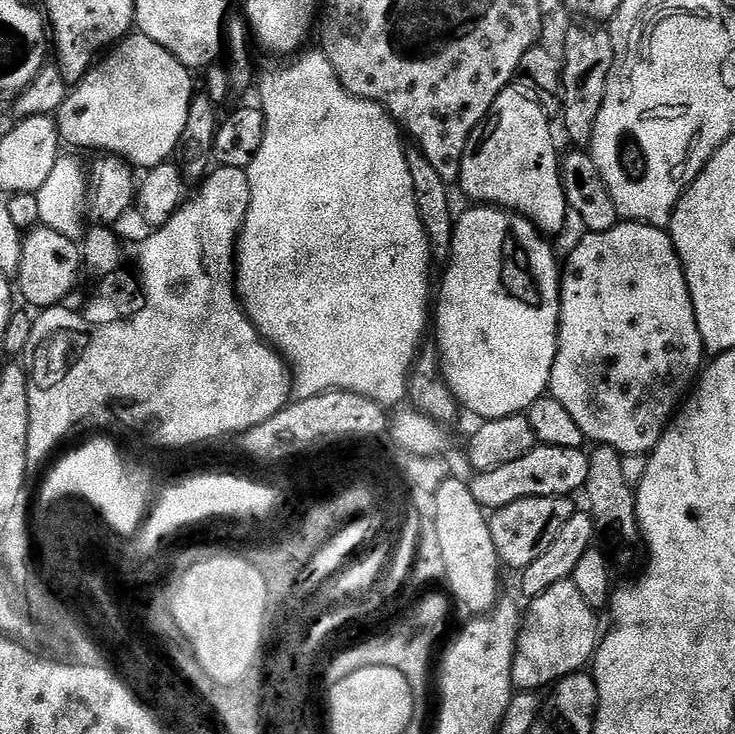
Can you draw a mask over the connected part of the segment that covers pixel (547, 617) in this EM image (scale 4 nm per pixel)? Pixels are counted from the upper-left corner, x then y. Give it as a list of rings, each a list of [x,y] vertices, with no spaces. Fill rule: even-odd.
[[[571,580],[558,582],[558,586],[550,586],[540,596],[531,601],[532,604],[526,608],[526,615],[523,617],[520,626],[520,636],[516,639],[516,657],[512,663],[512,682],[520,690],[541,690],[569,676],[581,671],[593,659],[598,643],[598,632],[596,636],[596,616],[594,611],[578,594],[578,590],[572,585]]]

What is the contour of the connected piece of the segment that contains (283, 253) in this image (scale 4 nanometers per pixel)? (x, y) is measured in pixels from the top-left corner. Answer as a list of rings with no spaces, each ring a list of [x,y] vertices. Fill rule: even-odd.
[[[307,52],[297,55],[293,64],[270,69],[258,80],[258,107],[264,113],[266,138],[262,138],[262,146],[258,149],[258,154],[254,154],[254,162],[250,162],[246,169],[250,182],[250,206],[240,231],[240,239],[236,241],[236,294],[240,297],[244,312],[252,319],[252,325],[260,332],[260,337],[267,340],[291,365],[292,386],[297,397],[310,398],[333,390],[357,392],[379,404],[391,406],[400,399],[403,401],[408,395],[408,377],[412,364],[422,347],[420,339],[424,336],[424,327],[427,324],[429,327],[430,324],[428,271],[433,271],[434,268],[424,223],[414,202],[414,182],[410,182],[406,144],[401,129],[382,105],[349,94],[334,74],[323,52]]]

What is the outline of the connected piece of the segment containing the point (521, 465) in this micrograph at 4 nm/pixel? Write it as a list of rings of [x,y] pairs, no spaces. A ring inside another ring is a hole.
[[[537,443],[526,458],[517,458],[515,462],[506,462],[506,466],[497,466],[494,470],[475,473],[468,480],[470,494],[474,494],[474,502],[486,510],[495,510],[502,506],[510,506],[510,502],[518,502],[522,498],[538,498],[539,496],[571,496],[572,492],[585,487],[590,469],[589,453],[584,448],[563,448],[562,446],[546,446]]]

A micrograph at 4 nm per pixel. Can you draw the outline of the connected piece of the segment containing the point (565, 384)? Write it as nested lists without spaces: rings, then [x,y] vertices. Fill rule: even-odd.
[[[618,222],[613,228],[605,232],[585,231],[583,235],[584,237],[573,246],[568,261],[565,259],[562,264],[560,333],[558,334],[554,366],[548,383],[550,395],[558,402],[562,402],[562,406],[566,406],[567,412],[574,417],[574,422],[578,422],[578,427],[582,429],[585,441],[596,446],[612,447],[624,456],[643,456],[651,453],[657,442],[662,438],[664,429],[668,427],[677,409],[681,407],[686,393],[693,387],[694,381],[705,363],[706,349],[702,342],[702,334],[698,330],[698,318],[694,310],[694,302],[692,296],[688,293],[688,283],[680,255],[676,253],[671,235],[665,229],[655,228],[649,224]]]

